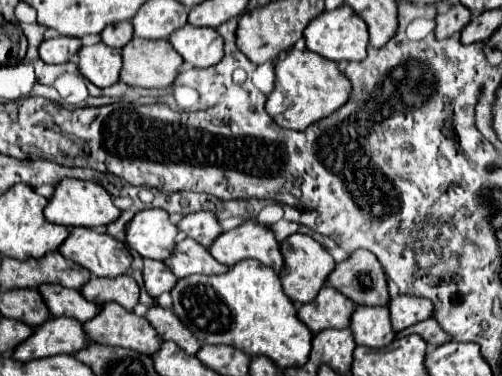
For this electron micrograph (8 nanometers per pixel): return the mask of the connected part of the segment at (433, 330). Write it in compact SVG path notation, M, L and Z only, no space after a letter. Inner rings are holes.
M434 318L424 320L424 322L418 322L418 324L410 326L410 328L406 328L404 332L398 332L398 338L400 338L400 336L406 336L406 334L420 334L428 344L432 344L432 348L436 348L436 346L452 340L452 338L436 324Z

